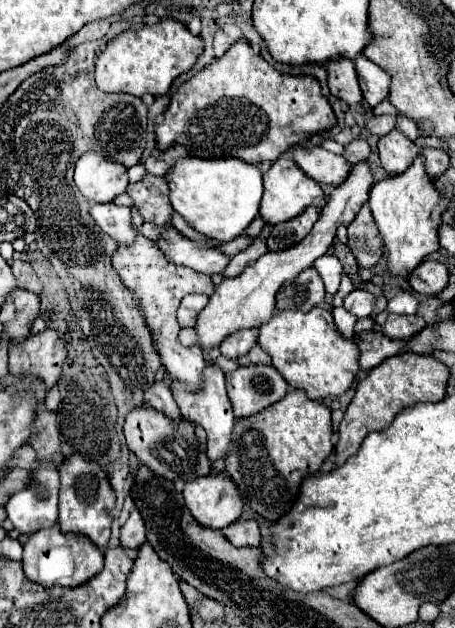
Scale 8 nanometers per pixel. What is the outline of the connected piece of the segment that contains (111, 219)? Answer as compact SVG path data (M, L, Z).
M115 203L93 205L89 209L89 215L95 219L97 227L101 227L111 239L115 239L117 245L131 245L141 233L139 227L133 227L131 223L129 207L119 207Z

